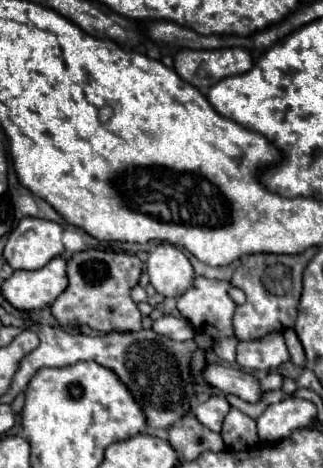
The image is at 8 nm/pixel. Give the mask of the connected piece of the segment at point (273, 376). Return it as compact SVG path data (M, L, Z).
M269 373L265 379L261 379L263 391L275 391L275 389L281 389L281 385L283 385L281 373Z

